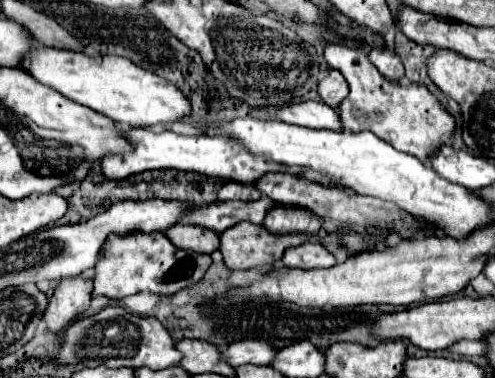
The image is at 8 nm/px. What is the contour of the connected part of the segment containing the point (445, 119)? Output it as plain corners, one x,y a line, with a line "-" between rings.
326,42
324,46
344,48
344,78
350,84
350,94
338,106
342,130
370,130
396,150
428,162
430,152
442,144
442,136
450,136
454,130
454,118
442,108
438,98
424,84
388,80
372,66
368,54
358,46
348,46
344,42

